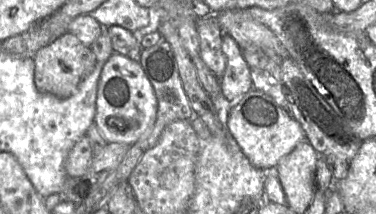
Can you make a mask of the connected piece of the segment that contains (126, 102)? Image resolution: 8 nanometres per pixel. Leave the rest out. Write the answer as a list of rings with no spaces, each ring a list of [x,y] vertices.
[[[113,52],[101,71],[94,117],[106,142],[133,145],[155,123],[157,107],[154,88],[138,59]]]

